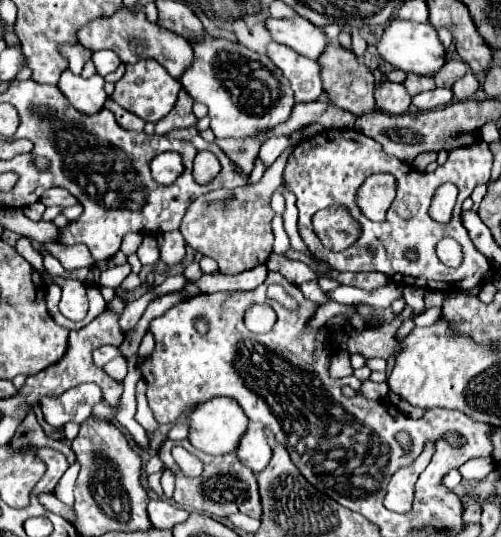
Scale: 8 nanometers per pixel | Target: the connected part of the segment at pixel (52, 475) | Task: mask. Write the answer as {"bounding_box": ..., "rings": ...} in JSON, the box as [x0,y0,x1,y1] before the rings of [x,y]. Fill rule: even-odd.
{"bounding_box":[30,449,68,495],"rings":[[[30,449],[36,457],[42,457],[42,463],[46,465],[46,473],[44,473],[44,477],[38,481],[38,487],[34,487],[34,491],[36,491],[36,495],[40,493],[40,491],[48,491],[48,493],[52,493],[54,491],[54,487],[56,487],[56,483],[58,483],[58,479],[64,475],[64,471],[68,469],[68,463],[66,463],[66,457],[62,455],[62,453],[58,453],[58,451],[54,451],[54,449]]]}

